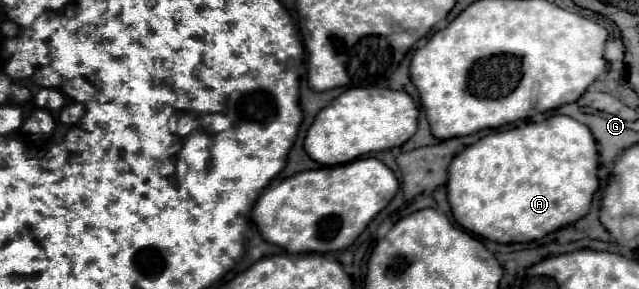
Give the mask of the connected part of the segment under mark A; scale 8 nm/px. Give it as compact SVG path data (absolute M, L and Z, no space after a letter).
M554 115L554 117L548 117L540 123L526 123L522 127L514 127L514 129L508 129L508 131L486 135L478 143L466 147L450 163L450 167L448 167L448 185L446 187L448 187L448 201L450 201L450 207L452 207L452 215L454 215L454 219L458 221L460 227L472 231L474 235L480 235L480 237L490 239L490 241L498 241L498 243L532 243L532 241L538 241L544 235L548 235L548 233L552 233L560 227L566 227L570 223L582 219L590 211L592 197L598 191L598 185L600 185L598 183L598 149L596 149L596 141L594 141L590 129L584 123L580 123L572 117Z

